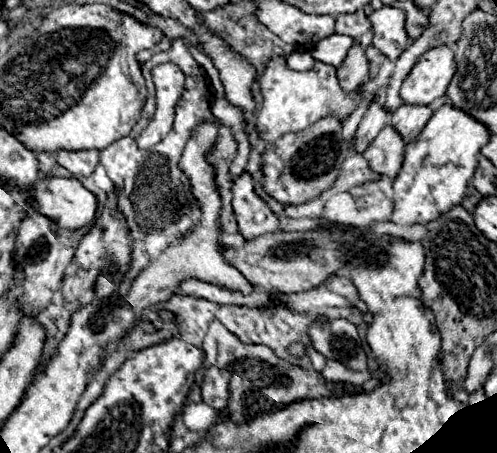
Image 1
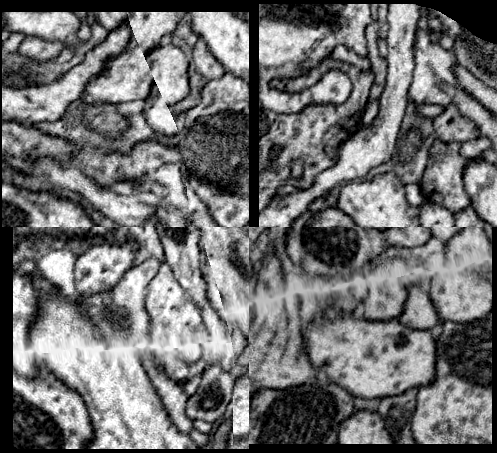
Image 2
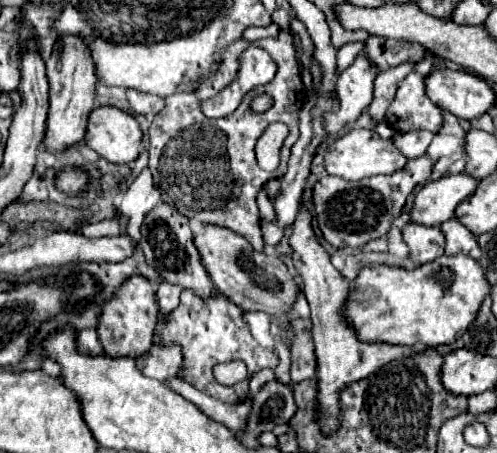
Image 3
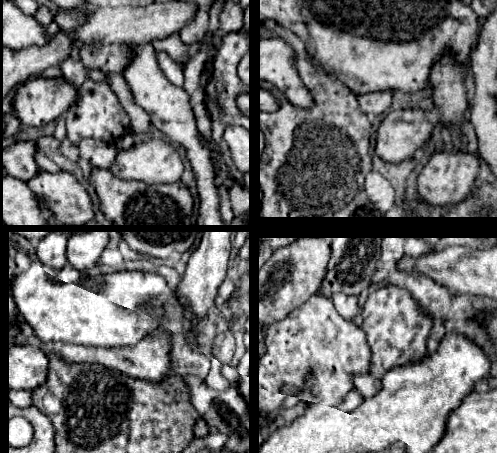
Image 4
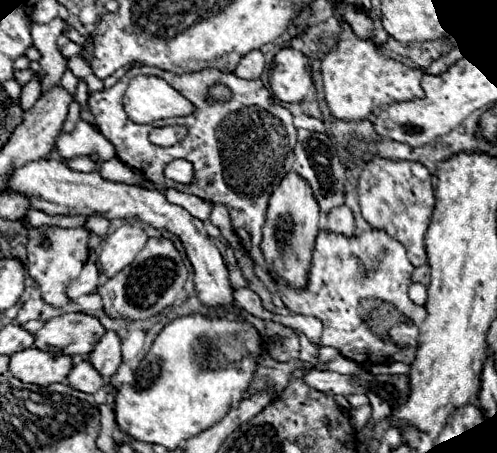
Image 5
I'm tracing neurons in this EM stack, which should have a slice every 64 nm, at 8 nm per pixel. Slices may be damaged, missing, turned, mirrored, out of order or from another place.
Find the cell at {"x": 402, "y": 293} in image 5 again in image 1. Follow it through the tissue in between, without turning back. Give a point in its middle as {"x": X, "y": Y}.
{"x": 276, "y": 328}

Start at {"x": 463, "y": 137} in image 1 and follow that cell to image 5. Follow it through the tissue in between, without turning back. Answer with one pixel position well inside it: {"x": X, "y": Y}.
{"x": 196, "y": 374}

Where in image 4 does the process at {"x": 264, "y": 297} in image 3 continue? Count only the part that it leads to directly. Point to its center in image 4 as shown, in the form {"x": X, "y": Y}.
{"x": 294, "y": 273}

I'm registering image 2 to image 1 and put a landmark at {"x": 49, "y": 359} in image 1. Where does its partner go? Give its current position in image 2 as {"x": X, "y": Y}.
{"x": 37, "y": 128}

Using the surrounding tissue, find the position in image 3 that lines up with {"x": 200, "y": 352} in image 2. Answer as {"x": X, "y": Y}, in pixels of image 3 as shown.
{"x": 244, "y": 368}

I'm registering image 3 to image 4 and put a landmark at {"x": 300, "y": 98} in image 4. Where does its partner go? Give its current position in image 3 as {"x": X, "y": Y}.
{"x": 220, "y": 101}

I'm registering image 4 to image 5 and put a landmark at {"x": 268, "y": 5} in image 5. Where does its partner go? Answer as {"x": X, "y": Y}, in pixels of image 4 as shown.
{"x": 426, "y": 69}

